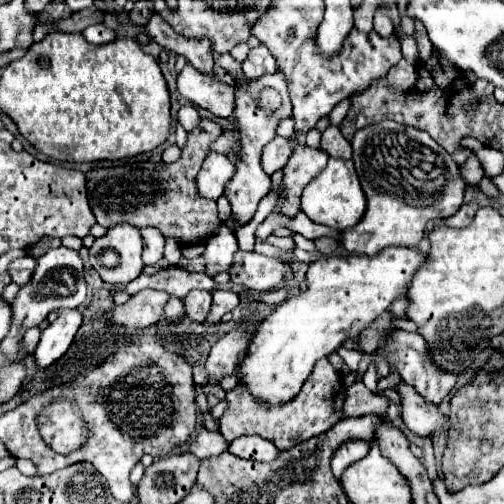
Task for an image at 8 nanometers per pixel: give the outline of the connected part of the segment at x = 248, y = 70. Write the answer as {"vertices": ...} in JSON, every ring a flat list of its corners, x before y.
{"vertices":[[255,46,249,50,249,56,243,62,243,72,247,78,259,78,263,74,277,72,275,56,267,50,267,46]]}

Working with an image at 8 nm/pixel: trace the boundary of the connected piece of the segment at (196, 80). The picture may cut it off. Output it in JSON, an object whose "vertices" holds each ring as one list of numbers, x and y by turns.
{"vertices":[[189,62,177,76,177,90,191,104,205,108,219,118,229,118,233,114,235,108,233,88,219,80,209,80,209,76,203,76]]}

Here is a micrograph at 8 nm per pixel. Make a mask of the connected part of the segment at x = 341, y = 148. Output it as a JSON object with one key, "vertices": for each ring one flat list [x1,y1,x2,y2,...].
{"vertices":[[327,126,321,136,321,148,333,158,351,158,351,142,343,136,339,126]]}

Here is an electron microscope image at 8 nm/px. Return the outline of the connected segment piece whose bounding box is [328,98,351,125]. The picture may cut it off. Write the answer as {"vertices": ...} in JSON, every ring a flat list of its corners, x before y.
{"vertices":[[350,98,342,100,328,115,331,125,339,125,345,118,349,108,351,106]]}

